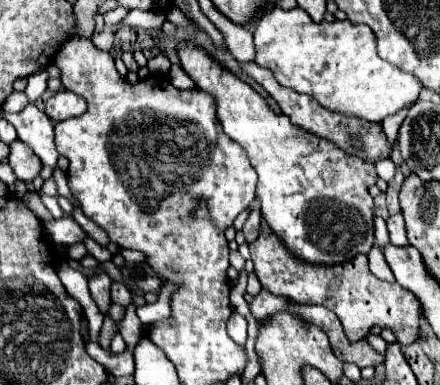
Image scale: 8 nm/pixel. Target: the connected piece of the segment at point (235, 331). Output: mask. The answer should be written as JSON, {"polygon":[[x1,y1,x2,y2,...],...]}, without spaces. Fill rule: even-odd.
{"polygon":[[233,312,233,316,229,318,229,322,227,322,227,332,229,332,229,336,237,342,237,344,245,344,245,340,247,340,247,320,241,316,241,314,237,314,237,312]]}

